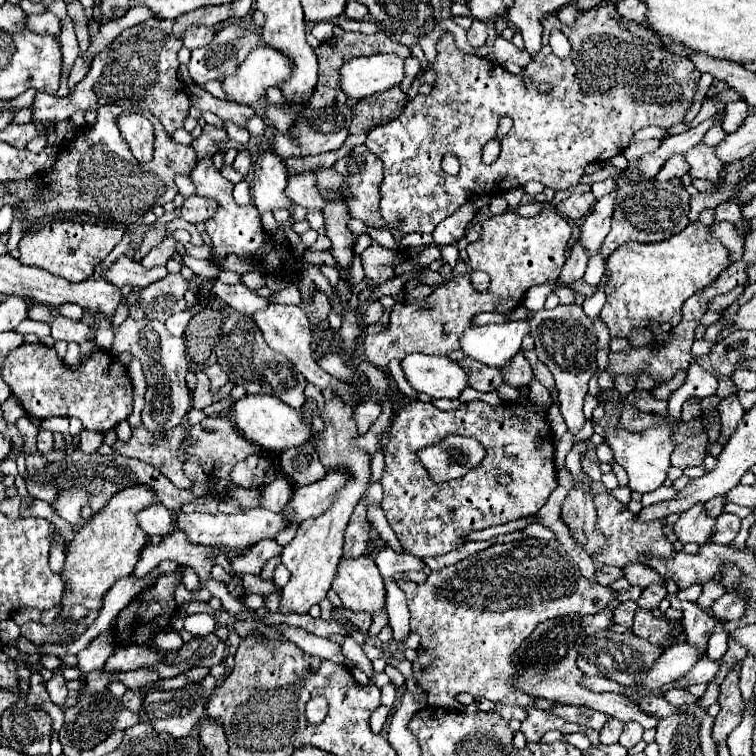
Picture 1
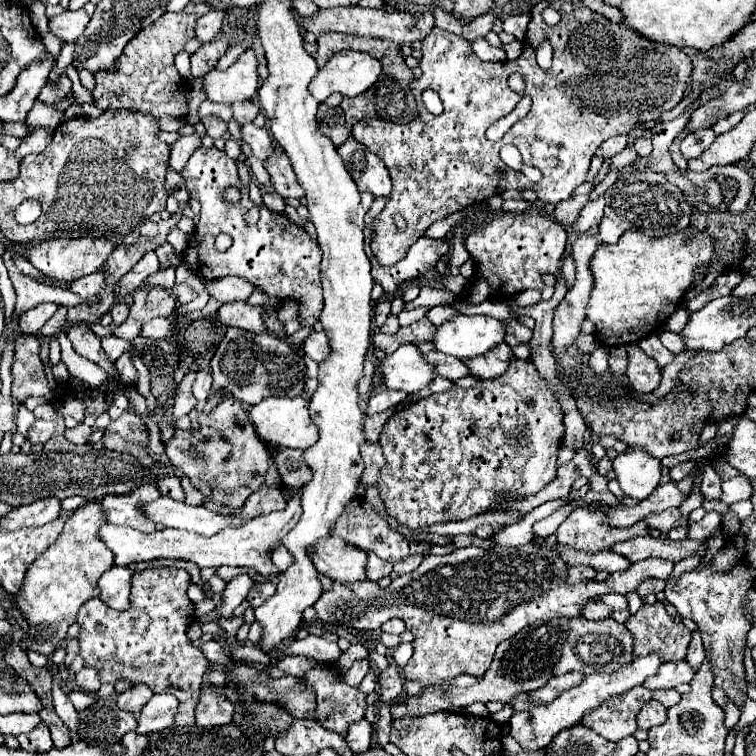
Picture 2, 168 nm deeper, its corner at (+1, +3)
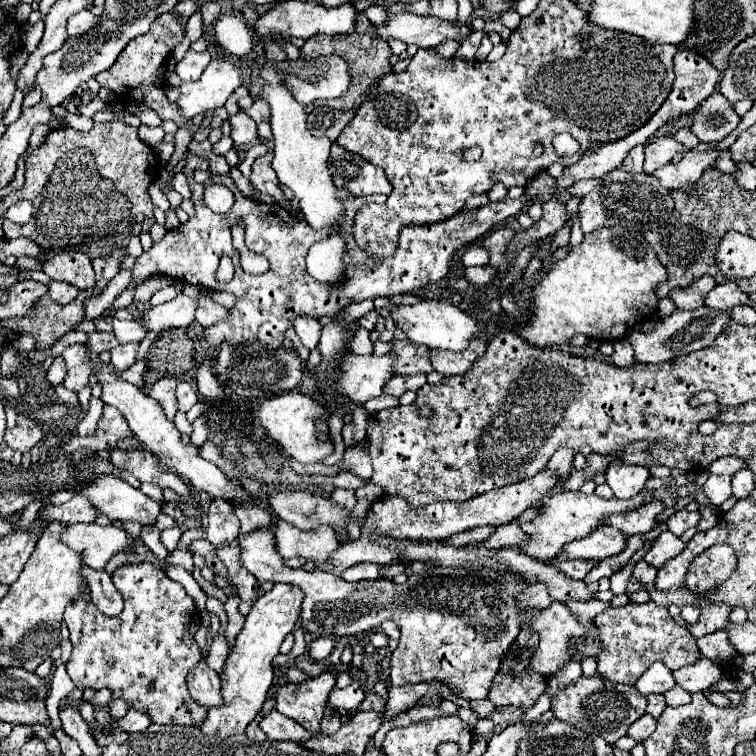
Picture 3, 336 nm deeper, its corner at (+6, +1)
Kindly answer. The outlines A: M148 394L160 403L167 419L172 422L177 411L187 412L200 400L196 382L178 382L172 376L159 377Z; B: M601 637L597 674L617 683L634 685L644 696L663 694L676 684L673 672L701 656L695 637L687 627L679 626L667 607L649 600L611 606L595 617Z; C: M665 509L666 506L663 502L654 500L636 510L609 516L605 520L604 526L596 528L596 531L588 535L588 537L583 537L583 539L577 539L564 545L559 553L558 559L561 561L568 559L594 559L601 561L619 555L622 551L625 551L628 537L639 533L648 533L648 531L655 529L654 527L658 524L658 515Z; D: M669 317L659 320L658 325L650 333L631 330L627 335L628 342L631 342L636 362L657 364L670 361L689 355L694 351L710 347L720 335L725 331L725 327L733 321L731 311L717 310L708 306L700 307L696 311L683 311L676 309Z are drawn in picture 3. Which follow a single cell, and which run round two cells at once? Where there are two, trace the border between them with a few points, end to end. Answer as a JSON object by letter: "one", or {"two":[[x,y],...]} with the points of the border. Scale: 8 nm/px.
{"A":{"two":[[179,382],[175,389],[177,410]]},"B":{"two":[[673,671],[663,662],[657,660],[634,684]]},"C":{"two":[[604,524],[610,524],[627,537]]},"D":"one"}

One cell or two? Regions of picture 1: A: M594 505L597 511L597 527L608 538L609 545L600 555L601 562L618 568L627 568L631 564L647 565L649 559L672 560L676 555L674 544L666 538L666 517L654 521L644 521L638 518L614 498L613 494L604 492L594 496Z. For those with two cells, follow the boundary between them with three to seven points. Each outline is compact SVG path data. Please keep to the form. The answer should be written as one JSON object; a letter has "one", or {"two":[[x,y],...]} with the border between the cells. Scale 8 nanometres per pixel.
{"A":"one"}

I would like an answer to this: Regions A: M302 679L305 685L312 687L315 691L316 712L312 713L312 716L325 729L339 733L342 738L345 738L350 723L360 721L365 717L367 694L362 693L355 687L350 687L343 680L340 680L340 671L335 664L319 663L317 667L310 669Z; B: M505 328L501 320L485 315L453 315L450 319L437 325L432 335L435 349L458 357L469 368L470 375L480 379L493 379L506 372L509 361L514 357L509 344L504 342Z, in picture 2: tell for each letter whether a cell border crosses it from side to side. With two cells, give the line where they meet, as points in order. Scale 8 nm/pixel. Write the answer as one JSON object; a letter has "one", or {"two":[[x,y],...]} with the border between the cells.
{"A":"one","B":{"two":[[503,342],[495,344],[482,354],[461,359]]}}

